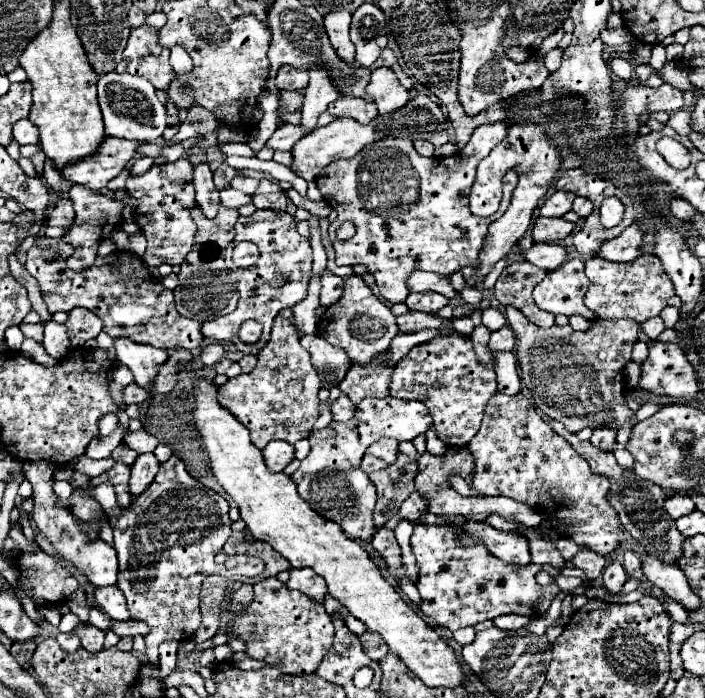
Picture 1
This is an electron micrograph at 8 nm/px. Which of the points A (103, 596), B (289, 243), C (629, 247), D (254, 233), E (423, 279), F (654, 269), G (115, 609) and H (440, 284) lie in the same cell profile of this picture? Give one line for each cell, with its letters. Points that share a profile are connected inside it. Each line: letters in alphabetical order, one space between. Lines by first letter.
A G
B D
C
E H
F

